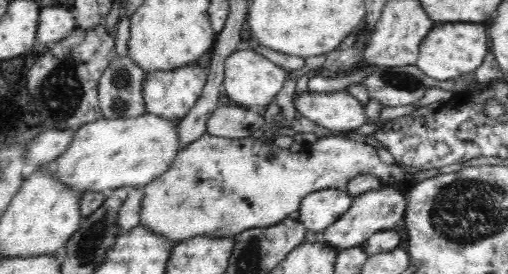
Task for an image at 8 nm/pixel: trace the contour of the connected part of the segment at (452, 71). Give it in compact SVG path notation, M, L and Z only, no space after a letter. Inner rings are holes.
M444 23L428 33L415 63L427 77L447 81L476 71L488 53L488 35L482 23Z

